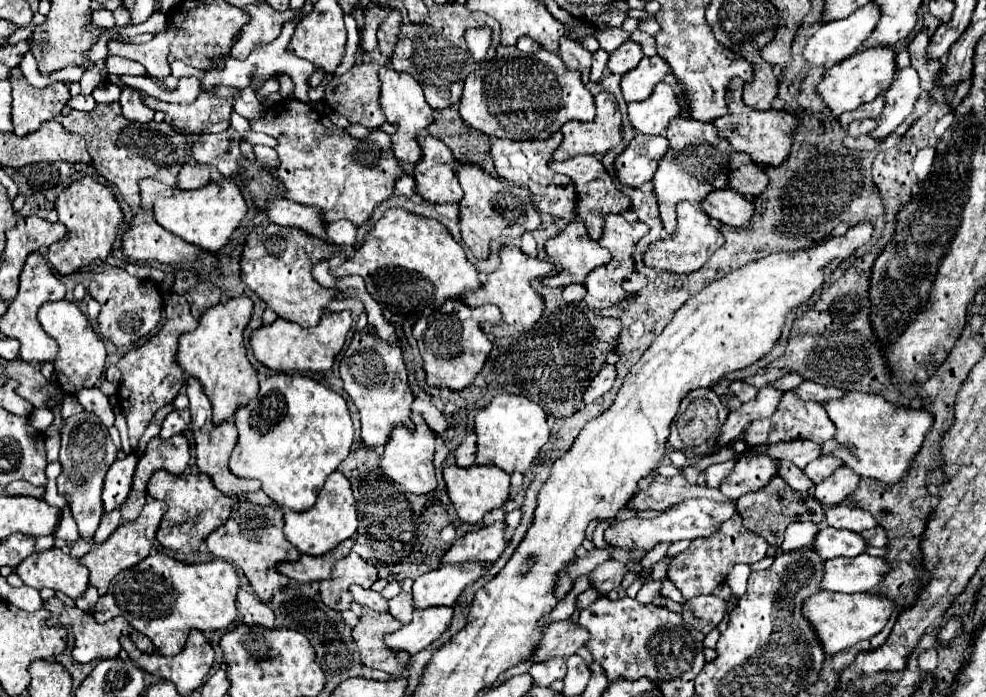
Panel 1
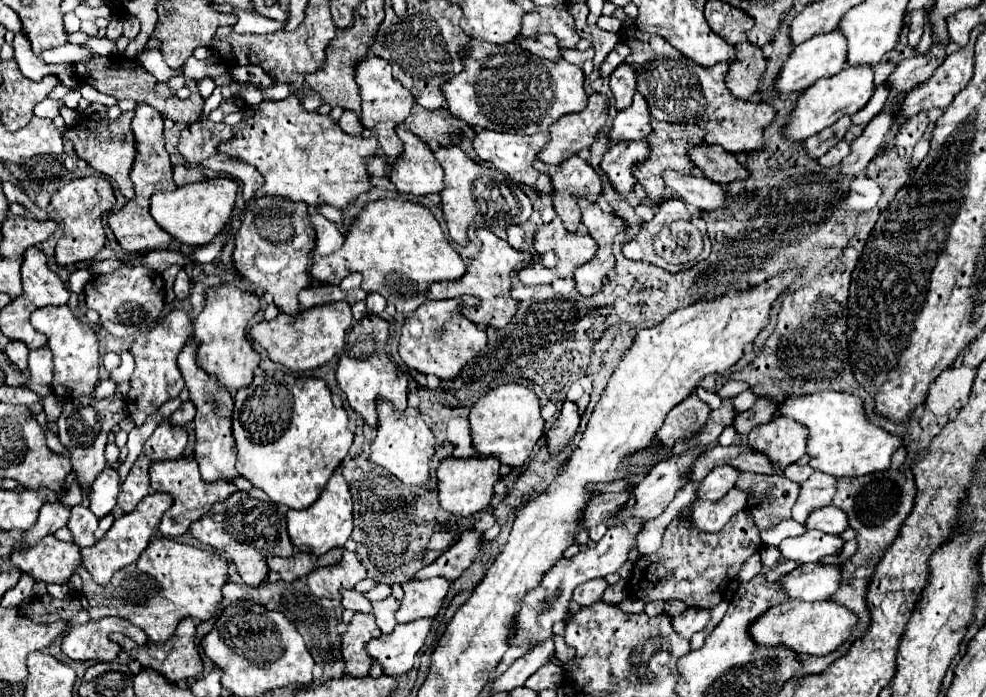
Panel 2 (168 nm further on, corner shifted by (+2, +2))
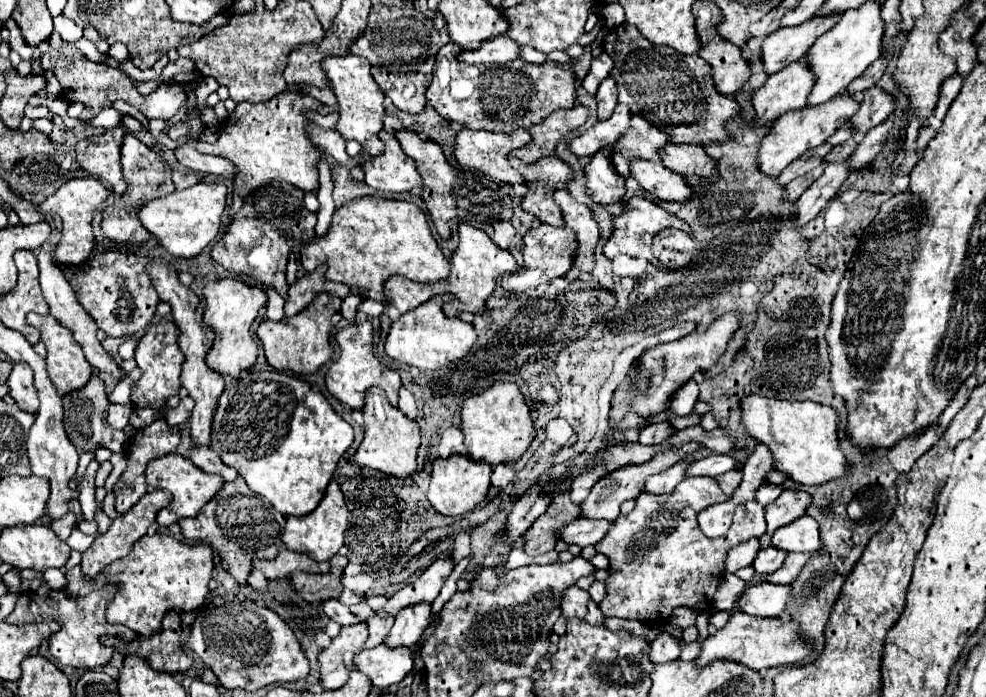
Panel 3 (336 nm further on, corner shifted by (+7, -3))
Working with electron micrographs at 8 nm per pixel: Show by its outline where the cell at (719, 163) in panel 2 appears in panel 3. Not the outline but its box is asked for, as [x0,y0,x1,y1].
[661,143,717,177]

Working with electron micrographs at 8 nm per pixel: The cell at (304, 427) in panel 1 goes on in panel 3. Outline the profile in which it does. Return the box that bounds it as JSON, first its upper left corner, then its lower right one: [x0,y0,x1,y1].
[209,371,353,515]

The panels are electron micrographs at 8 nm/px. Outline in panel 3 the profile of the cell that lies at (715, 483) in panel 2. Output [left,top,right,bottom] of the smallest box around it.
[595,476,767,625]

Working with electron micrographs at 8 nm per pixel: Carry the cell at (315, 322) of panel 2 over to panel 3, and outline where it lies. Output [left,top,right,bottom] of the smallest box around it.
[257,293,341,375]

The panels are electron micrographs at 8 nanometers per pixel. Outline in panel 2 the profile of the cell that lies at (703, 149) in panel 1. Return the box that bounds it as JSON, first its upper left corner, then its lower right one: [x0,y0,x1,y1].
[636,118,704,206]

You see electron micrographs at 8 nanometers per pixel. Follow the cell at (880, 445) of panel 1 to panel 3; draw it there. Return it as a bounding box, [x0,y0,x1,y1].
[741,395,847,485]

